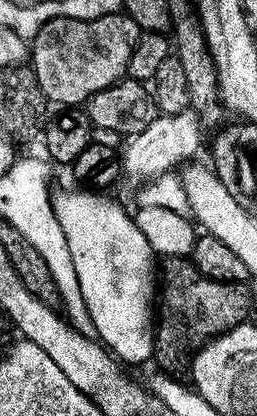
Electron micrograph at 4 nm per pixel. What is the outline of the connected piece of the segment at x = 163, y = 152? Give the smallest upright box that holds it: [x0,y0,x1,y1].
[120,110,204,186]

